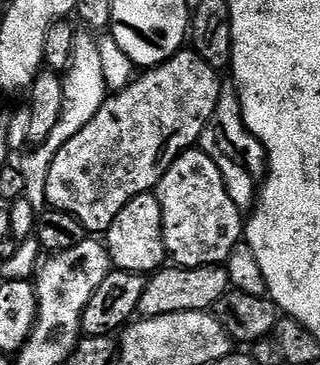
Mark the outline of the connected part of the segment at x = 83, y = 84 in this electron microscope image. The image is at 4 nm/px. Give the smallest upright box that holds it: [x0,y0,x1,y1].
[20,31,108,210]

